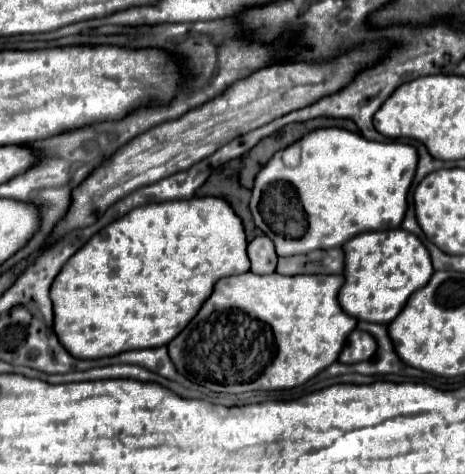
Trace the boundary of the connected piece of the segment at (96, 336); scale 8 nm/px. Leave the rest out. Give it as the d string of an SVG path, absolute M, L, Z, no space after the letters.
M216 196L154 202L134 208L94 234L56 276L50 290L54 332L60 344L80 360L168 344L202 308L218 278L242 274L250 268L246 244L242 220L226 200Z

